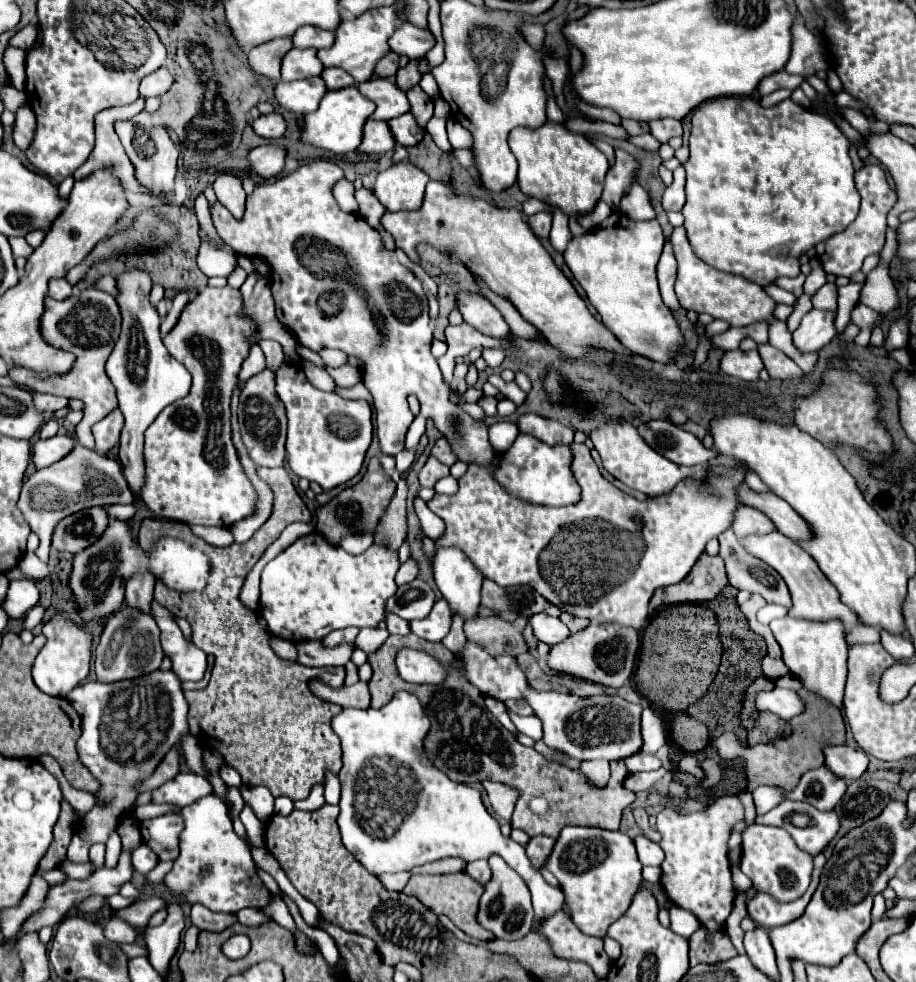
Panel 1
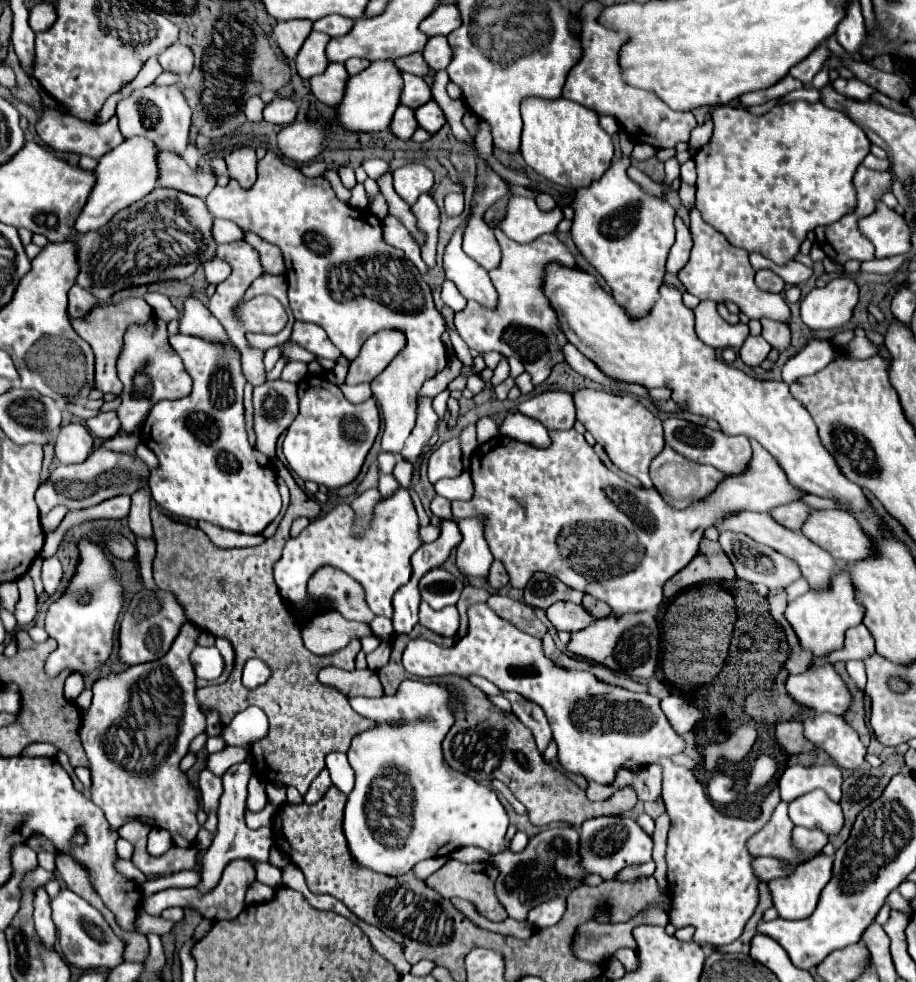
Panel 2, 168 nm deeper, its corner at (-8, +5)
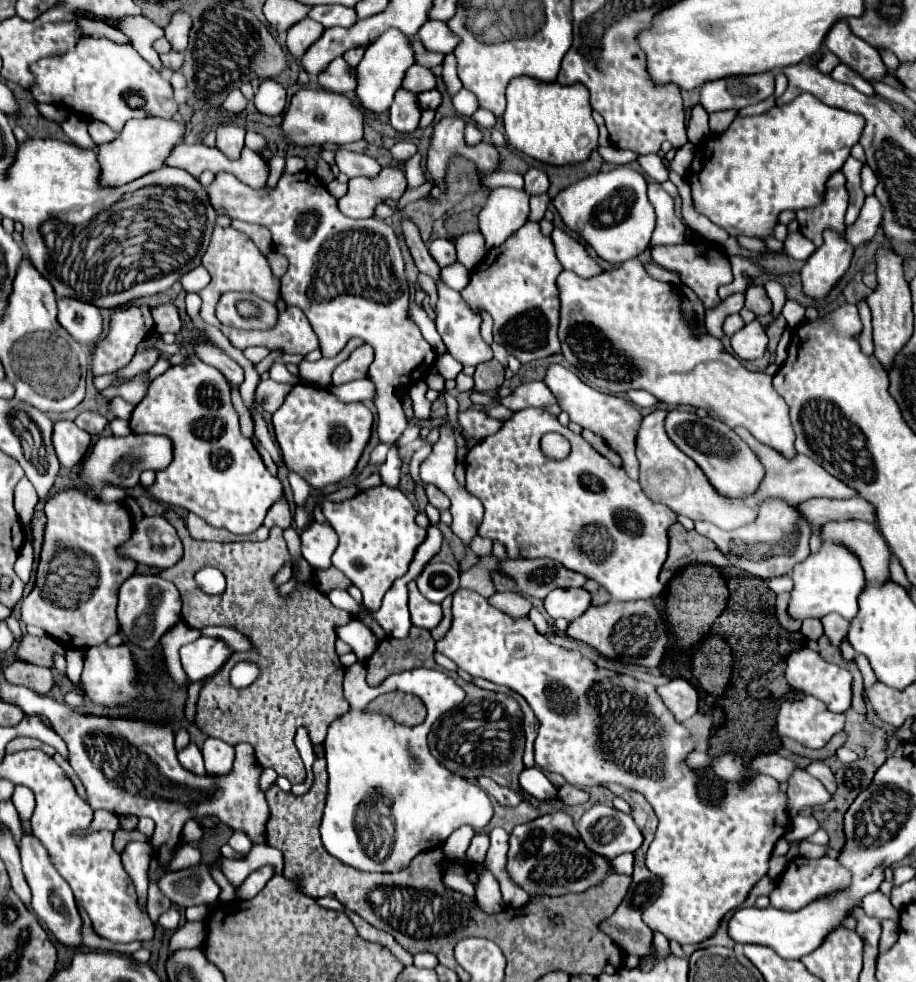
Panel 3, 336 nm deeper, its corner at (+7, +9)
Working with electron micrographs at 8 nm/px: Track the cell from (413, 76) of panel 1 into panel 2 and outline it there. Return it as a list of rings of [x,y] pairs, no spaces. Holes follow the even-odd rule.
[[[432,36],[428,40],[428,46],[424,48],[424,58],[434,72],[446,70],[446,66],[452,60],[452,48],[448,44],[448,38],[446,36]]]

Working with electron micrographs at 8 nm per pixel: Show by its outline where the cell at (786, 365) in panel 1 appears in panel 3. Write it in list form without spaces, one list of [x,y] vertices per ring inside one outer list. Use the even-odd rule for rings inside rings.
[[[751,286],[747,292],[745,292],[747,300],[745,300],[745,308],[751,310],[757,318],[763,318],[771,312],[771,300],[765,292],[763,286]]]

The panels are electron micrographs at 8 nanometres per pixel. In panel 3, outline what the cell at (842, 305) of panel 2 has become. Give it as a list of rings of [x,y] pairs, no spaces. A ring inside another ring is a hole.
[[[825,230],[823,236],[823,246],[815,250],[801,270],[803,294],[809,300],[823,300],[845,276],[853,256],[853,248],[845,238],[839,238],[837,232]]]

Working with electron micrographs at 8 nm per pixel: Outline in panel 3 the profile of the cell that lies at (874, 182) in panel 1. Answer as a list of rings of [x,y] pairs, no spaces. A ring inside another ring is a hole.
[[[835,172],[827,180],[827,190],[825,190],[825,200],[817,208],[807,208],[807,210],[797,210],[797,220],[801,234],[809,238],[817,248],[823,242],[823,232],[825,230],[835,230],[839,234],[845,234],[845,210],[849,204],[847,188],[845,188],[845,176],[841,172]]]

